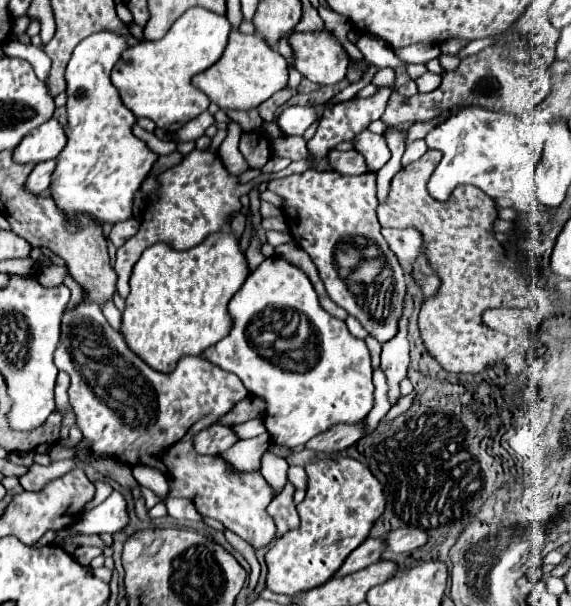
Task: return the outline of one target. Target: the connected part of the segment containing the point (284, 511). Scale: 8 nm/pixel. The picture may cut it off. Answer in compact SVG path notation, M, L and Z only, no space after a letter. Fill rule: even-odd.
M285 484L281 494L267 506L267 514L275 520L277 534L285 534L287 530L293 530L299 526L299 514L293 504L293 492L295 488L291 484Z

